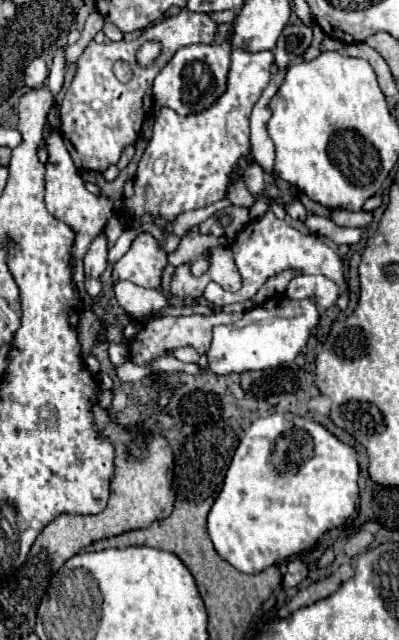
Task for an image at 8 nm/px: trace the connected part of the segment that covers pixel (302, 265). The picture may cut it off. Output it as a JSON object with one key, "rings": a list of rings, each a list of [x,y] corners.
{"rings":[[[268,211],[262,219],[248,223],[236,235],[234,243],[230,245],[230,251],[232,251],[234,263],[240,271],[242,287],[234,293],[230,293],[230,291],[212,291],[212,287],[208,287],[204,291],[204,297],[212,305],[218,305],[218,307],[238,303],[238,301],[248,301],[270,277],[286,271],[286,269],[292,269],[298,275],[324,275],[330,281],[334,281],[338,287],[346,289],[342,261],[336,255],[336,251],[326,243],[326,239],[318,237],[318,235],[302,235],[300,231],[290,227],[284,219],[278,219],[272,211]]]}

